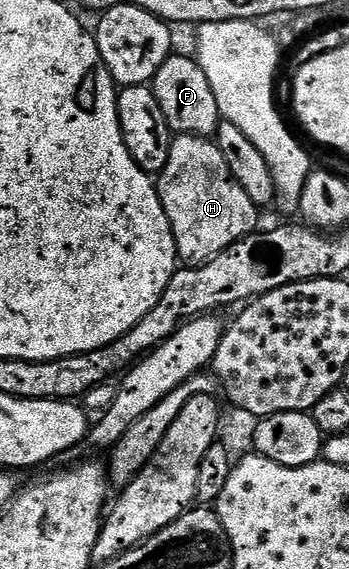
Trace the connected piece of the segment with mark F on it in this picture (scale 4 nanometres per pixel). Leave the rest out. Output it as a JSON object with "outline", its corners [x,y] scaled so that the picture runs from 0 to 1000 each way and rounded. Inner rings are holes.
{"outline":[[[516,93],[484,98],[479,107],[444,128],[436,148],[444,170],[456,178],[456,192],[467,192],[467,206],[479,206],[479,220],[507,237],[607,239],[633,221],[633,193],[628,178],[616,178],[616,163],[605,156],[605,142],[582,125],[562,102]]]}

